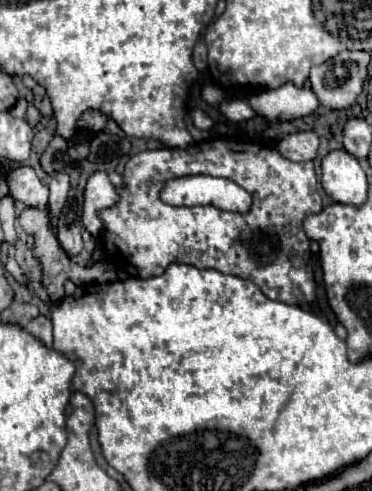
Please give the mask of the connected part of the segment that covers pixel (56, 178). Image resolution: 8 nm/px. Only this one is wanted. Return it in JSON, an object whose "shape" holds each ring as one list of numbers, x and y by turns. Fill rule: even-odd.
{"shape":[[54,173,48,187,50,187,48,207,50,207,50,213,52,213,52,225,54,225,56,217,60,215,60,209,62,209,62,205,66,201,68,189,70,189,70,177,68,177,68,173]]}

